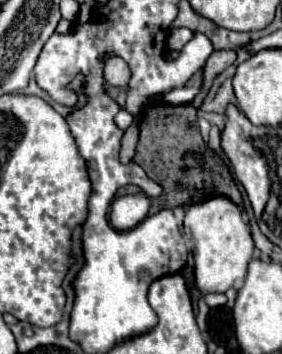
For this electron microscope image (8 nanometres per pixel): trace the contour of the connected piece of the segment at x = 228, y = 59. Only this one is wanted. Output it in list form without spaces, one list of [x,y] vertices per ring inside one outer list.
[[[213,51],[203,67],[203,85],[201,85],[201,91],[197,93],[197,97],[193,99],[193,107],[199,107],[201,101],[205,99],[205,95],[209,93],[215,77],[225,71],[231,63],[235,61],[235,51]]]

